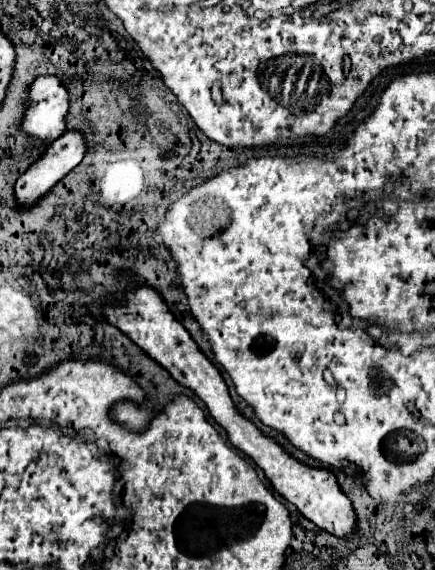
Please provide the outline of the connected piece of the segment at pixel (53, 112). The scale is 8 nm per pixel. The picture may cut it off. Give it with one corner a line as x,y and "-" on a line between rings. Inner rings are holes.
52,75
36,77
28,87
26,115
20,129
34,145
48,145
64,133
64,117
68,113
68,91

